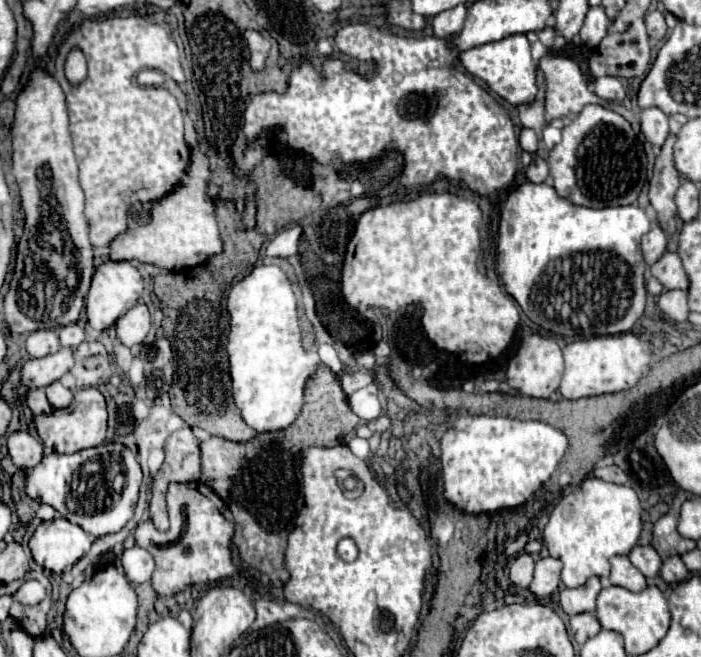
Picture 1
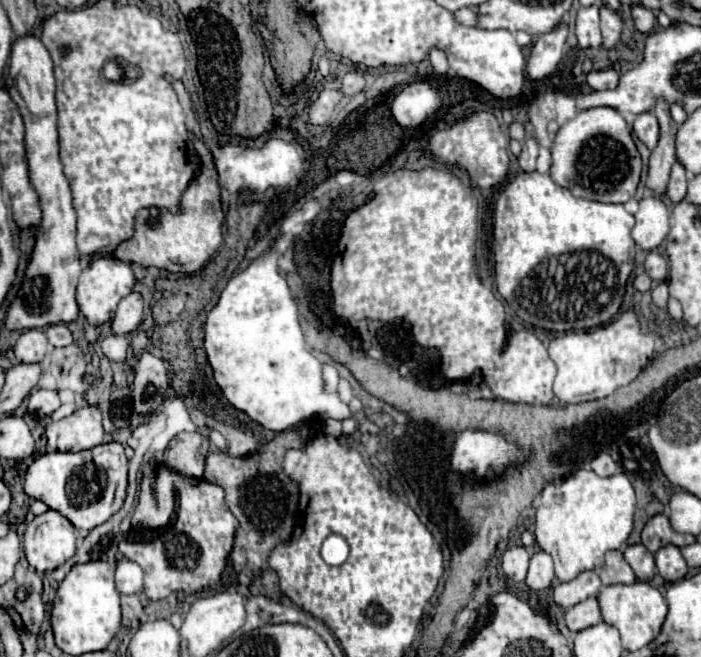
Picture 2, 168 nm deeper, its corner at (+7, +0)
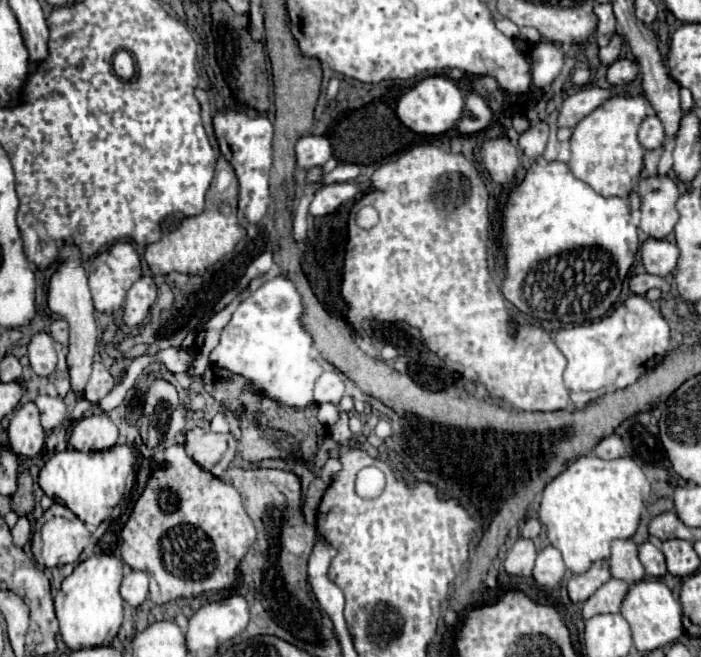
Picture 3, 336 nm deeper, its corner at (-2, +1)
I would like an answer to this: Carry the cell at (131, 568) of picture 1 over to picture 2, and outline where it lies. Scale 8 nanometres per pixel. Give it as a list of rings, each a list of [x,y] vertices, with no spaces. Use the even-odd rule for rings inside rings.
[[[121,560],[115,570],[115,588],[121,594],[137,594],[143,588],[143,570],[131,560]]]

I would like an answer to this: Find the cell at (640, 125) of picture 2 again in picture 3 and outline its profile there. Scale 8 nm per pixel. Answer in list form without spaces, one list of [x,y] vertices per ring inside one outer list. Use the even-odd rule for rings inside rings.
[[[646,117],[640,125],[638,139],[644,149],[660,149],[664,143],[664,127],[658,117]]]

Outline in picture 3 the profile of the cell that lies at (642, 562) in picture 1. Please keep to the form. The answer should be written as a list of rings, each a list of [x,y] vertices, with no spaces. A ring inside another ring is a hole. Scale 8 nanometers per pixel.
[[[650,541],[638,545],[638,557],[640,557],[640,563],[644,565],[646,569],[646,575],[652,575],[652,577],[662,577],[666,573],[666,561],[664,561],[664,555],[662,551],[652,545]]]

